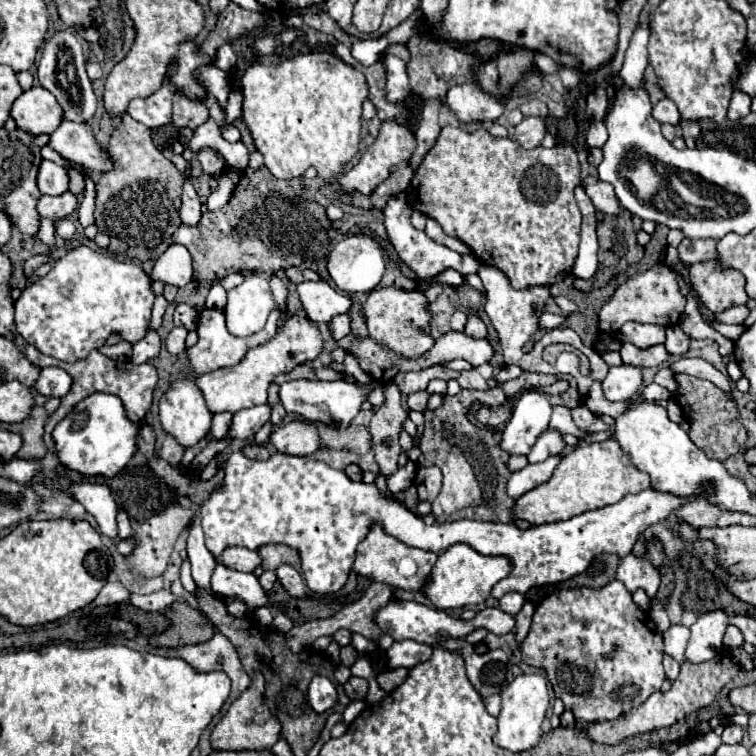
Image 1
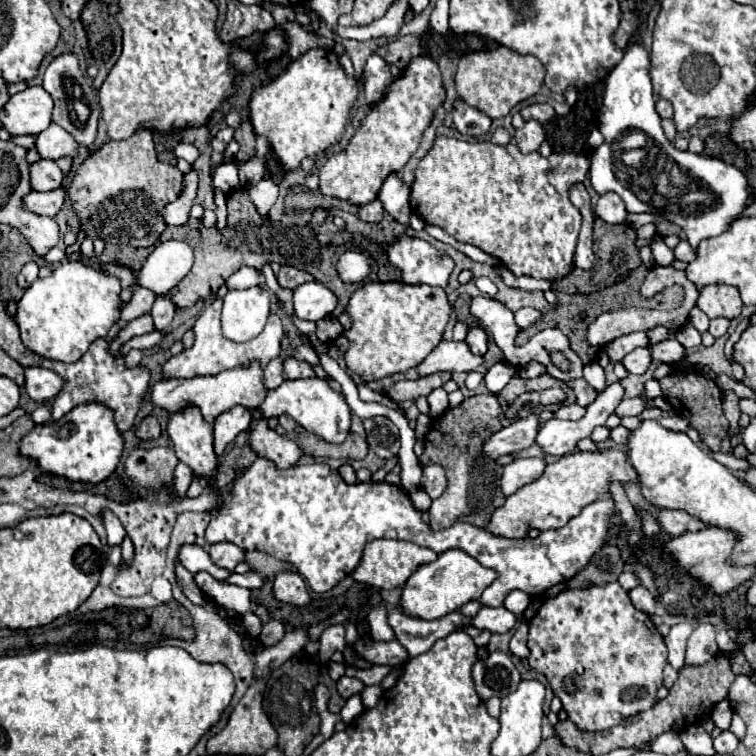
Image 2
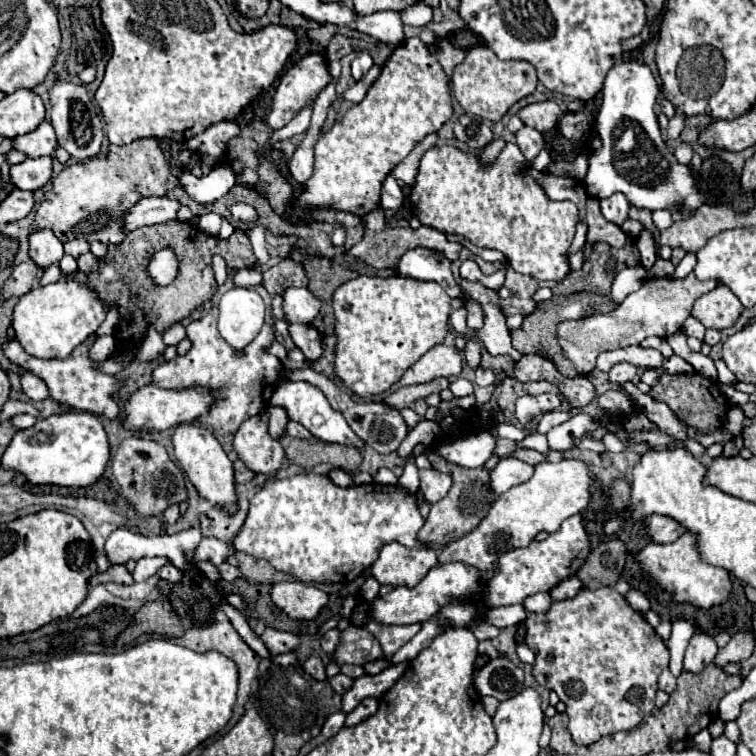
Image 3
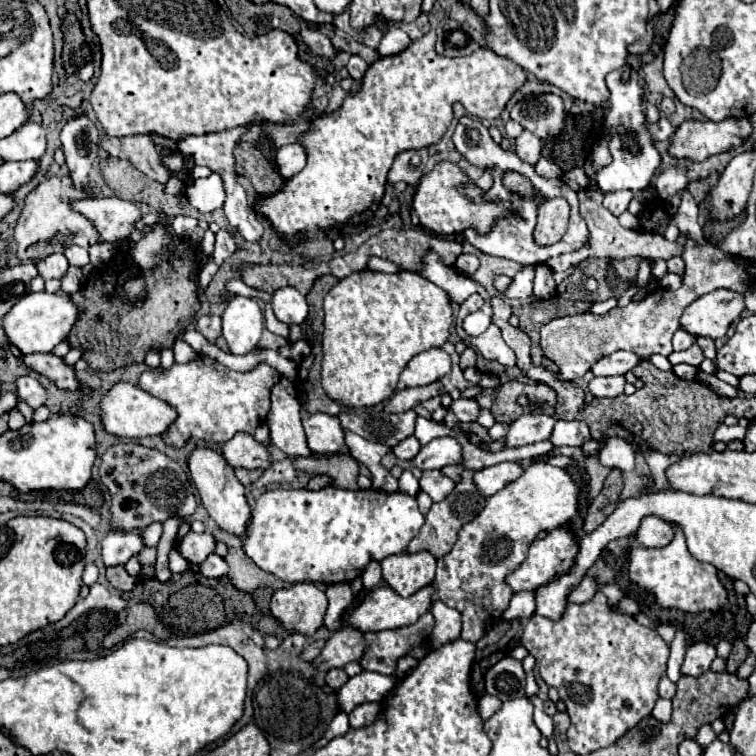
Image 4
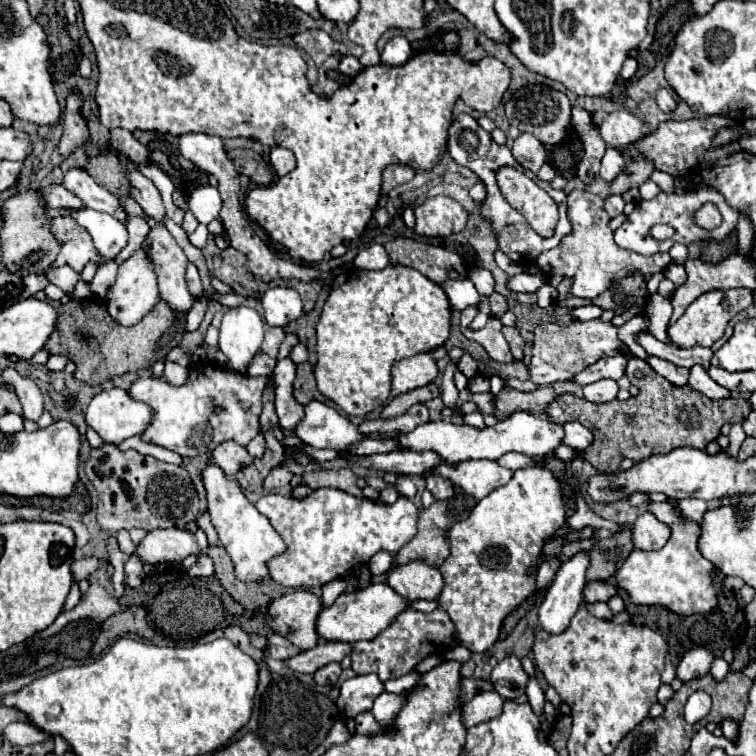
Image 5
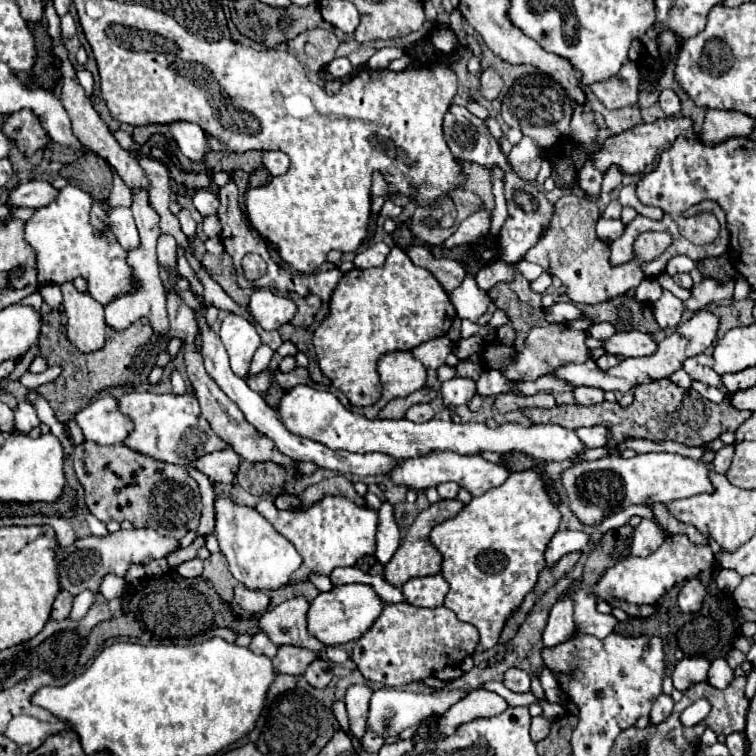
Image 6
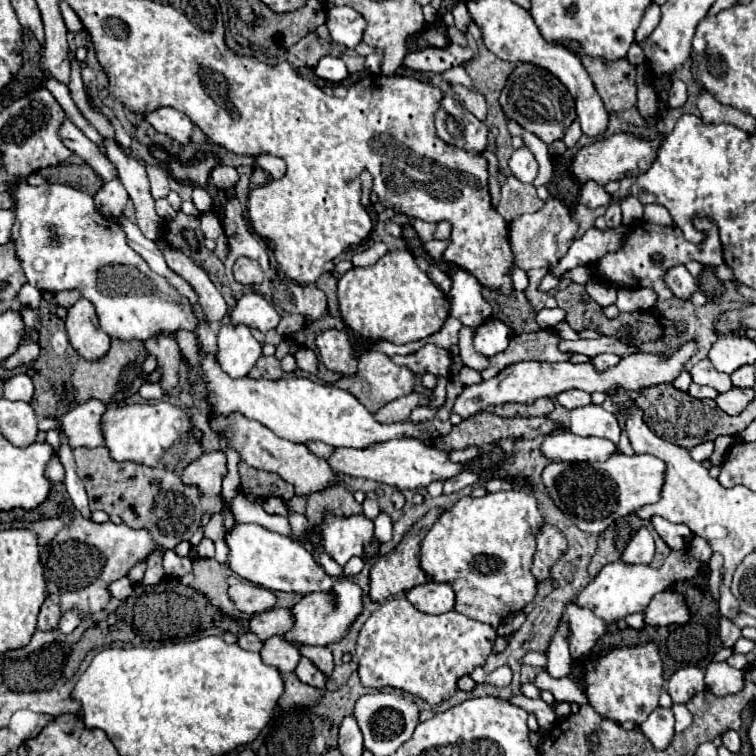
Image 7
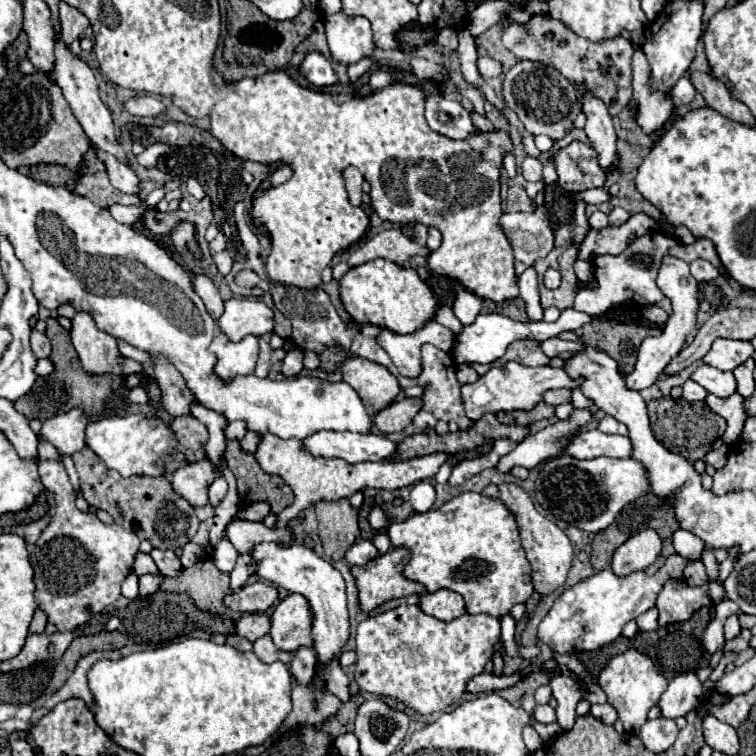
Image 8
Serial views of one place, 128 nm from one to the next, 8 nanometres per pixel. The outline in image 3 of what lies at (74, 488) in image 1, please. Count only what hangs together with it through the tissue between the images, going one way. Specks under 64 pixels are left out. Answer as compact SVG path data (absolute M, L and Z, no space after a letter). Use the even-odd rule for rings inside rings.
M116 528L108 540L106 540L106 556L110 564L126 564L128 560L140 560L144 556L166 556L178 570L192 570L194 562L194 550L198 542L202 540L200 528L190 528L180 534L158 534L158 536L138 536L138 532L132 532L128 528Z

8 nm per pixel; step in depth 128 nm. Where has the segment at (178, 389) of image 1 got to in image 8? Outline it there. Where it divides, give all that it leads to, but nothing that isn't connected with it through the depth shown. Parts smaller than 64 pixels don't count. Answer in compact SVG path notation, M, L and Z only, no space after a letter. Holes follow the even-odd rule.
M264 542L254 546L252 558L258 562L256 574L276 586L286 588L288 592L302 594L312 606L312 640L320 666L328 666L342 654L344 644L350 636L348 608L346 608L346 584L342 574L324 558L316 556L310 548L302 544L292 544L288 548L278 546L276 542Z

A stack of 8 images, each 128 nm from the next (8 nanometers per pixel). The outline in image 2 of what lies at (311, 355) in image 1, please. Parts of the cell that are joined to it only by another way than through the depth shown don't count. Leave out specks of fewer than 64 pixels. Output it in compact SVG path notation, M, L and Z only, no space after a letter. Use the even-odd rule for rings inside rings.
M252 362L246 368L234 368L234 370L226 370L220 372L216 376L196 376L190 380L160 380L150 388L150 402L162 410L166 410L168 414L174 412L182 412L190 406L196 406L202 412L202 418L208 424L214 424L214 420L230 410L232 406L240 404L248 410L254 410L262 404L266 396L266 390L262 390L262 368L258 366L258 362Z

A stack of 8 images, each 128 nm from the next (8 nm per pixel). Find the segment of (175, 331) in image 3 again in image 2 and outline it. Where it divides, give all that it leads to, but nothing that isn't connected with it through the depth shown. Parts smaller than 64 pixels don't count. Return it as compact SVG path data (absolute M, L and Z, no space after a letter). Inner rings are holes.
M152 330L152 332L142 334L142 336L134 336L130 342L126 342L126 344L122 346L122 350L120 350L120 352L122 352L122 354L126 354L130 348L138 348L138 350L152 348L152 346L160 344L164 336L166 336L166 334L164 334L164 332L158 332L158 330Z

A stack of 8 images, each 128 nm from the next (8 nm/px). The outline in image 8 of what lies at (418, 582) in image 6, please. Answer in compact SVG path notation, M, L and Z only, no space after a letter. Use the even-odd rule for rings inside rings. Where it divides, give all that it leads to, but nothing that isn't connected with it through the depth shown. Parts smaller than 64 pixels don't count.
M438 590L434 594L422 594L420 608L426 614L444 622L450 622L466 612L464 598L452 590Z

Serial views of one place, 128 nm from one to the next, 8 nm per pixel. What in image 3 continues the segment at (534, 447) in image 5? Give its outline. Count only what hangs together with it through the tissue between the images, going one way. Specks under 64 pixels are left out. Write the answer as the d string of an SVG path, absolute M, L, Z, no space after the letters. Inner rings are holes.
M556 410L546 412L546 414L540 418L540 422L538 422L538 426L536 426L536 432L538 432L538 434L546 434L550 428L566 422L568 418L570 418L570 412L556 412Z

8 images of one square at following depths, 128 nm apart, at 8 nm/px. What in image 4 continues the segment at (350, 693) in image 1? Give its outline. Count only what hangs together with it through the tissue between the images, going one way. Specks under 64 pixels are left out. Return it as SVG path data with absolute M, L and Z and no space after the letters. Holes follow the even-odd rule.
M332 668L332 670L328 670L328 674L326 674L324 680L326 680L326 684L328 684L330 688L338 690L342 684L346 684L348 676L346 676L346 672L344 672L342 668Z

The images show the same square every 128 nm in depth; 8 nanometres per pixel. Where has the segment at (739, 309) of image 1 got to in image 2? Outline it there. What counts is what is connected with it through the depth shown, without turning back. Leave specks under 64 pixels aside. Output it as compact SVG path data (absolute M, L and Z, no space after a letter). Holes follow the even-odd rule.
M714 318L714 320L710 320L708 332L710 332L714 338L720 338L720 336L726 334L728 326L730 326L730 320L726 320L726 318Z

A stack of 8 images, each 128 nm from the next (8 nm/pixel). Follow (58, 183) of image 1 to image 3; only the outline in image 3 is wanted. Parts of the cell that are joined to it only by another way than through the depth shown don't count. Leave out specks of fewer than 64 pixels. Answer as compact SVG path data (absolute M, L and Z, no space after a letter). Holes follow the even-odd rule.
M42 156L34 160L24 160L20 164L10 166L10 180L14 180L14 186L20 190L38 190L44 184L48 184L52 178L52 158Z

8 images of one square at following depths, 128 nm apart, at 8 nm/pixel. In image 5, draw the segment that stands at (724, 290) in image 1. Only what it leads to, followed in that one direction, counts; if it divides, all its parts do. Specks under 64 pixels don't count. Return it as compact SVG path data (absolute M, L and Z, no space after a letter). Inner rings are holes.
M740 288L740 290L714 290L708 294L702 294L698 300L694 300L694 304L688 306L688 310L684 312L684 316L680 320L676 320L674 324L670 324L668 328L668 338L672 346L678 348L694 348L694 346L712 346L718 338L722 338L726 324L744 308L748 308L754 298L752 298L754 290L748 288Z

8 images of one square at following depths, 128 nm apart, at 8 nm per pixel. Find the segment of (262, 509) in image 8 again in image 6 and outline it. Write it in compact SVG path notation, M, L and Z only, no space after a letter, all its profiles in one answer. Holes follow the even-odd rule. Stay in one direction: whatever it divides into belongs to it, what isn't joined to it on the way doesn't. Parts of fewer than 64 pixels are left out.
M280 494L274 498L274 504L276 508L282 508L282 510L290 510L290 508L300 508L300 500L292 494Z

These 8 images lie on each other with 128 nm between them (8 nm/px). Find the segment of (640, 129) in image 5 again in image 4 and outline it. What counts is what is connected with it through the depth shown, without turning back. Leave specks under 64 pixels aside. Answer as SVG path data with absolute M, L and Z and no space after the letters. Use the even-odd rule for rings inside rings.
M662 118L662 120L656 122L656 124L648 124L648 128L650 128L650 136L652 136L654 142L668 140L668 138L672 136L672 132L674 132L674 126L672 126L666 118Z

